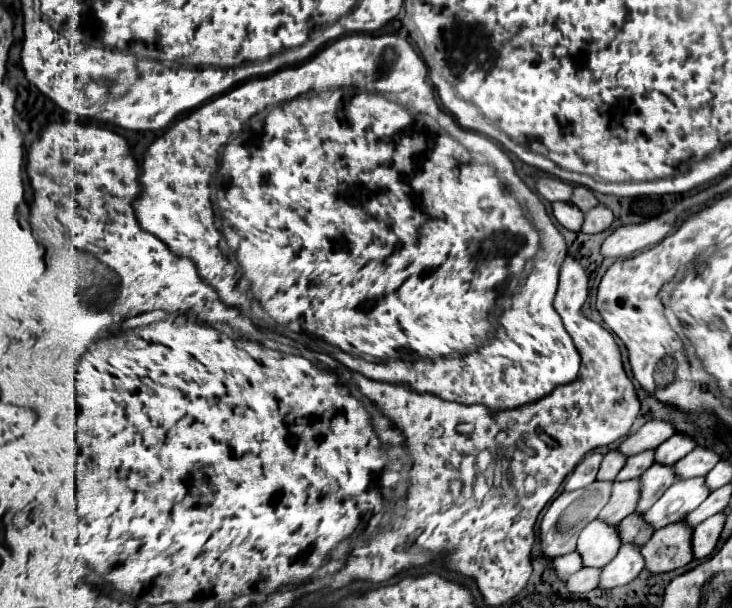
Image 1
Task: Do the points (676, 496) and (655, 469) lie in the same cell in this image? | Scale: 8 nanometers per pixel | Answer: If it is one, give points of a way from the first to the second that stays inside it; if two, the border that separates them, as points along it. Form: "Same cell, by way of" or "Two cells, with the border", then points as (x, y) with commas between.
Two cells, with the border (644, 515), (662, 497), (662, 494), (664, 494), (664, 492), (666, 492), (668, 488), (671, 488), (674, 485), (674, 482), (677, 482), (678, 478)

